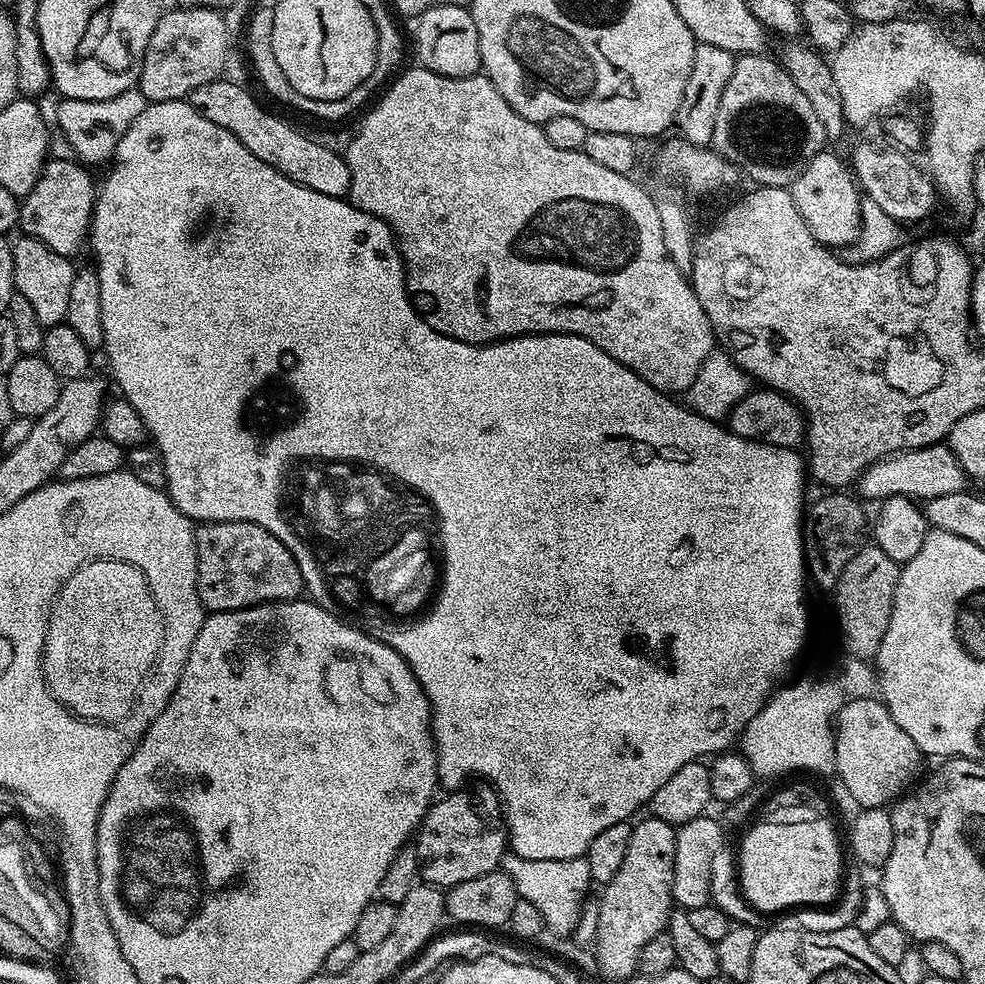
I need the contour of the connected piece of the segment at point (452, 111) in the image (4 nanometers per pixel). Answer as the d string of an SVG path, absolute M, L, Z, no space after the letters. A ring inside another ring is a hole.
M423 66L415 67L416 68L410 69L409 72L401 71L399 73L401 76L398 77L399 75L397 75L395 79L387 85L386 91L388 90L388 93L365 114L364 121L361 122L360 128L357 127L355 129L355 136L346 153L346 159L348 161L348 169L350 170L350 186L348 187L350 203L356 208L362 209L364 212L374 214L379 220L386 222L390 226L392 235L395 236L396 243L400 249L400 258L406 273L408 295L412 297L412 305L416 307L416 312L434 330L438 330L438 334L449 336L455 340L461 340L467 344L491 344L497 340L507 340L513 336L530 336L546 332L562 332L566 336L581 336L590 341L594 346L601 348L607 356L617 360L623 368L637 372L637 374L639 374L651 388L656 389L657 392L665 394L676 394L672 392L680 392L680 394L687 393L689 386L694 382L694 378L698 378L698 370L702 366L702 362L706 362L706 358L714 350L714 337L712 335L710 322L706 318L706 310L702 310L702 306L694 294L691 283L686 279L685 273L680 272L678 266L674 266L674 262L666 250L666 245L662 242L662 221L658 219L658 210L656 209L654 196L651 196L642 185L635 184L635 182L632 181L633 177L631 175L623 176L622 174L614 174L614 170L606 170L600 163L594 162L589 158L582 150L579 152L557 150L557 148L546 139L543 127L534 122L530 122L526 118L522 118L522 114L518 114L518 110L514 110L514 106L510 106L510 102L506 102L506 98L502 98L502 94L498 94L498 90L488 81L487 76L477 74L475 76L467 76L466 78L446 78L442 74L434 74L431 70Z

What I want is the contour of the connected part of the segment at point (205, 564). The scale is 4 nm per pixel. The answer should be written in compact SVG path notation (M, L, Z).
M214 522L201 523L195 529L196 534L196 585L200 601L209 613L229 612L239 608L253 608L255 604L272 604L276 600L298 600L305 595L302 574L298 570L298 562L262 526L254 522Z

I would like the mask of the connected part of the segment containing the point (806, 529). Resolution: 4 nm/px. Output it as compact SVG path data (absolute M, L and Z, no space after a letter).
M840 490L824 495L828 496L814 501L808 508L808 517L805 515L802 520L804 559L811 583L813 580L818 587L832 590L846 562L850 562L850 558L854 558L856 551L865 543L870 520L864 517L865 505L855 495L844 496L848 494Z

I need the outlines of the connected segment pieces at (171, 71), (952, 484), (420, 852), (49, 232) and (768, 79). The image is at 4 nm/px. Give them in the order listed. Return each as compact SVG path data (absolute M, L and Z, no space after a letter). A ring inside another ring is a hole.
M177 6L173 12L165 11L154 34L144 51L144 61L138 87L140 93L150 102L158 100L182 100L191 97L198 86L211 80L221 79L225 75L224 67L228 64L228 24L224 21L225 13L215 8L186 8Z
M941 442L925 448L905 448L883 456L860 475L858 489L860 488L859 495L865 501L883 502L891 496L909 496L917 502L927 502L942 498L942 494L958 494L965 491L969 484L968 476L952 449L947 443Z
M460 790L445 796L448 796L445 800L437 799L428 807L428 812L422 818L414 837L416 857L420 859L419 879L441 890L453 888L458 882L466 882L470 878L497 871L500 868L500 860L506 854L506 821L499 807L490 809L489 817L483 816L479 802L463 796Z
M49 159L45 163L34 190L20 200L18 228L23 235L33 236L38 242L50 246L54 254L75 257L80 247L85 247L92 226L92 209L96 206L97 185L92 185L92 176L83 163L75 159Z
M740 54L736 56L736 65L734 66L734 74L730 74L730 82L726 82L726 90L722 90L722 103L718 105L718 115L714 117L714 138L711 147L719 156L724 156L731 164L736 165L737 169L742 170L753 181L756 186L765 188L788 188L798 178L798 174L802 174L802 170L809 164L819 152L825 151L826 137L824 135L824 127L822 126L822 118L818 118L818 114L814 114L814 109L810 107L810 102L806 98L806 94L802 94L802 90L798 90L798 86L794 86L794 78L790 78L790 74L786 74L784 65L779 59L768 57L768 54Z

